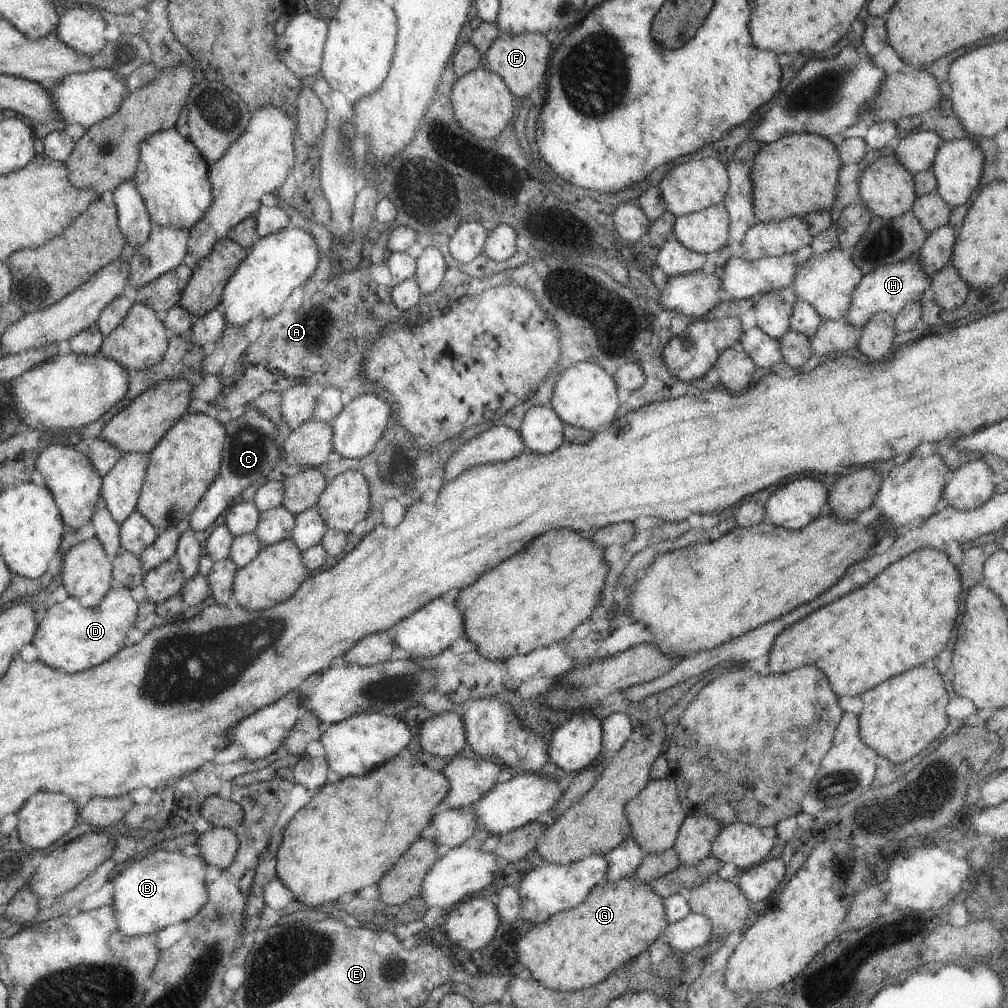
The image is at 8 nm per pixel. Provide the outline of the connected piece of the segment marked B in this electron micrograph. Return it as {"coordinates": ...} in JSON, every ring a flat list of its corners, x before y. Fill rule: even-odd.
{"coordinates":[[158,847,135,858,127,868,117,872,110,882,111,903,116,930,125,937,137,937,166,928,181,921,191,919,206,902,207,892,203,883,203,874,207,866,197,856,184,856,181,852,166,852]]}

